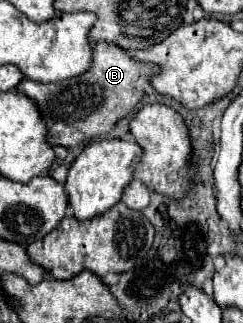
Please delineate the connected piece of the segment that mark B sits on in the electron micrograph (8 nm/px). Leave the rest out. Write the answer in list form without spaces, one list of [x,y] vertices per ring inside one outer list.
[[[97,42],[93,46],[93,60],[93,68],[83,76],[63,80],[59,84],[41,84],[25,78],[17,88],[39,104],[43,120],[51,128],[53,146],[61,144],[67,148],[75,148],[81,144],[89,144],[97,136],[109,134],[115,124],[129,112],[133,112],[135,104],[143,100],[145,86],[151,82],[151,76],[161,72],[157,64],[139,62],[123,48],[107,42]]]

